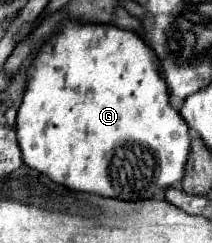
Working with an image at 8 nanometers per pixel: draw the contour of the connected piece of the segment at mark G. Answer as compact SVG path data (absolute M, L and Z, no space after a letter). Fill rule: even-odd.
M66 21L60 25L60 29L42 45L40 53L32 61L32 65L26 71L26 87L24 97L18 109L16 117L16 133L18 133L18 145L22 149L24 163L44 175L48 175L52 181L84 193L104 195L104 197L116 197L124 201L138 201L138 199L150 199L150 197L164 197L164 189L174 187L182 181L184 165L188 157L190 147L190 133L186 121L180 117L180 113L172 107L166 81L160 81L160 65L156 61L156 55L152 49L142 41L142 37L134 31L120 29L112 23L82 23L82 21Z

